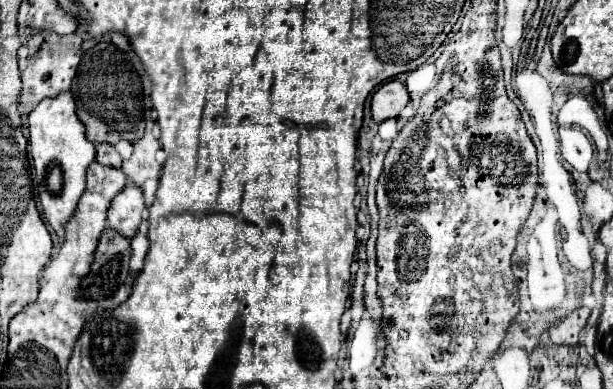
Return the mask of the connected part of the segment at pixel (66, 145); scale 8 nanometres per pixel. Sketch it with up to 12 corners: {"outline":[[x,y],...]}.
{"outline":[[71,91],[43,99],[27,117],[37,183],[53,165],[63,187],[39,189],[57,237],[85,191],[95,145]]}

